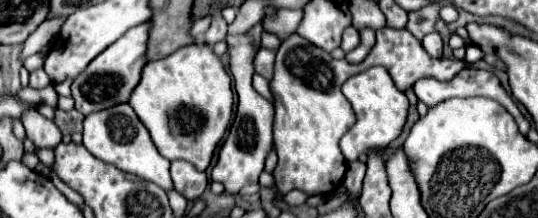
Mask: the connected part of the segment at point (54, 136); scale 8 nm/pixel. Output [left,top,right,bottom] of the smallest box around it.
[20,110,62,150]

